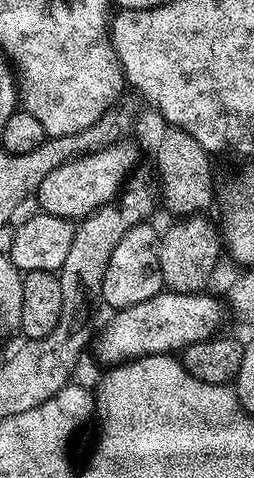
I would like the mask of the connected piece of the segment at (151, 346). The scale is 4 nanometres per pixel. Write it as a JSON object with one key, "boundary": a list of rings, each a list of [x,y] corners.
{"boundary":[[[167,290],[160,292],[154,298],[146,298],[146,302],[138,302],[138,306],[130,306],[129,308],[119,309],[115,313],[116,316],[104,329],[100,332],[100,337],[95,337],[94,348],[96,344],[96,356],[104,363],[104,366],[115,366],[117,364],[123,364],[129,360],[137,360],[140,356],[163,356],[168,353],[176,354],[181,350],[188,347],[189,344],[198,342],[199,340],[210,340],[213,336],[217,335],[218,329],[216,328],[220,324],[220,304],[214,297],[208,296],[209,294],[197,294],[195,292],[169,292]]]}

